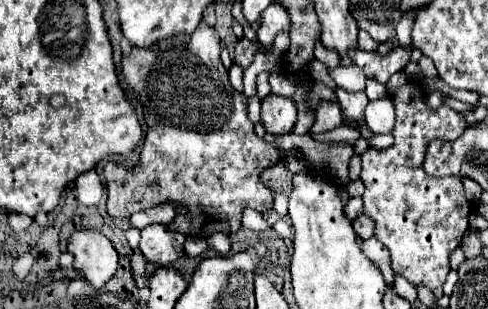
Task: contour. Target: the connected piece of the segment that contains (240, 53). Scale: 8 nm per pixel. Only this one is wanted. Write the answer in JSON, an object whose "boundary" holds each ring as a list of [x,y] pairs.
{"boundary":[[[246,37],[240,39],[236,43],[236,49],[234,49],[234,63],[240,65],[242,69],[248,69],[252,59],[254,59],[256,49],[260,49],[260,43],[250,43]]]}

